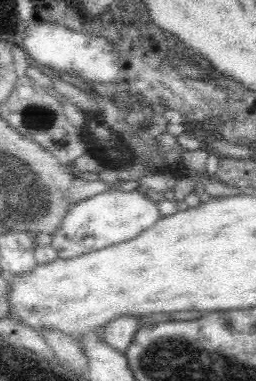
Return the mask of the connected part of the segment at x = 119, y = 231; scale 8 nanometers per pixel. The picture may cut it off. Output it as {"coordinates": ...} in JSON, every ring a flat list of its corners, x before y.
{"coordinates":[[106,190,95,194,68,210,58,228,51,234,51,245,60,258,74,258,100,250,118,242,136,238,142,230,150,228,162,217,158,203,135,191]]}

